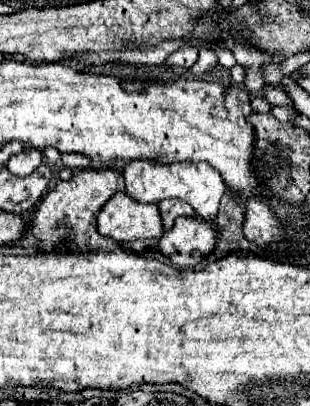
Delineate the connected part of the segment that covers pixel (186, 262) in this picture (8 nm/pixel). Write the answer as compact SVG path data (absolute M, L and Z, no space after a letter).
M177 218L171 230L159 238L159 252L168 258L168 264L185 270L195 266L201 258L215 250L215 224L201 218Z

